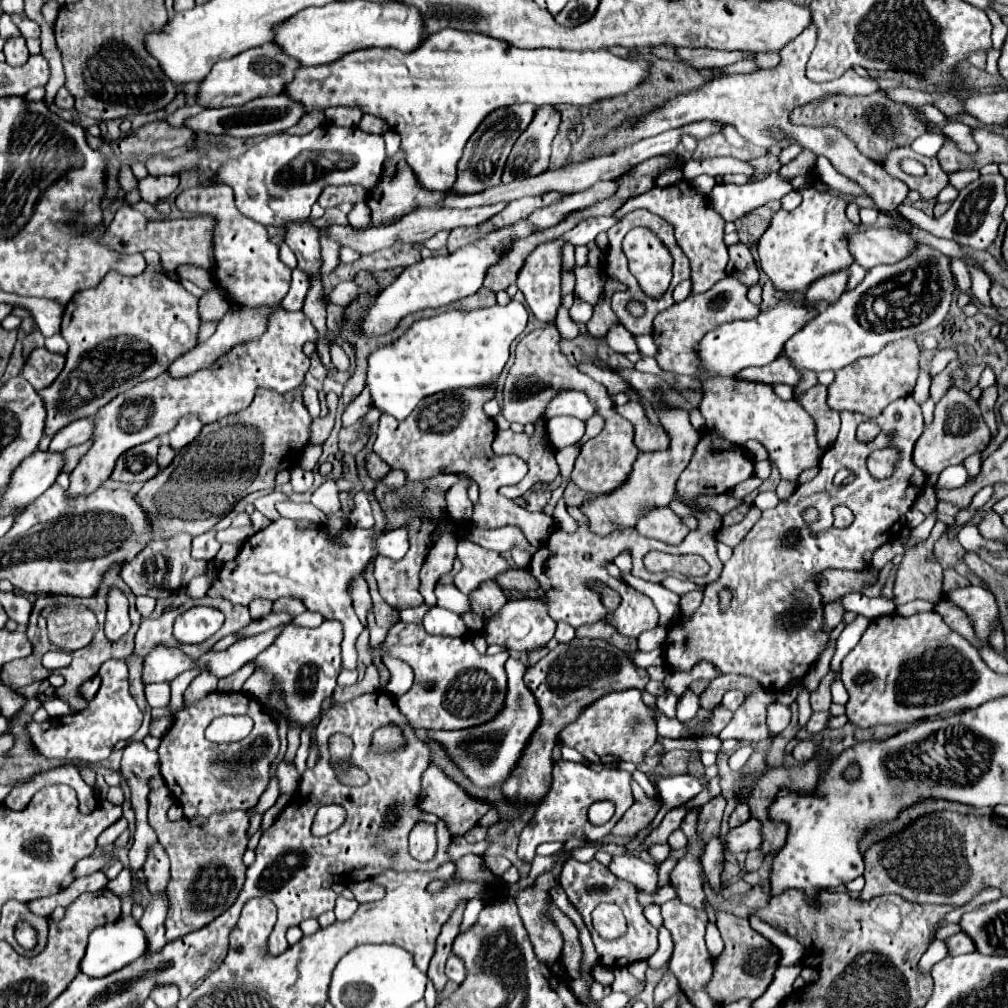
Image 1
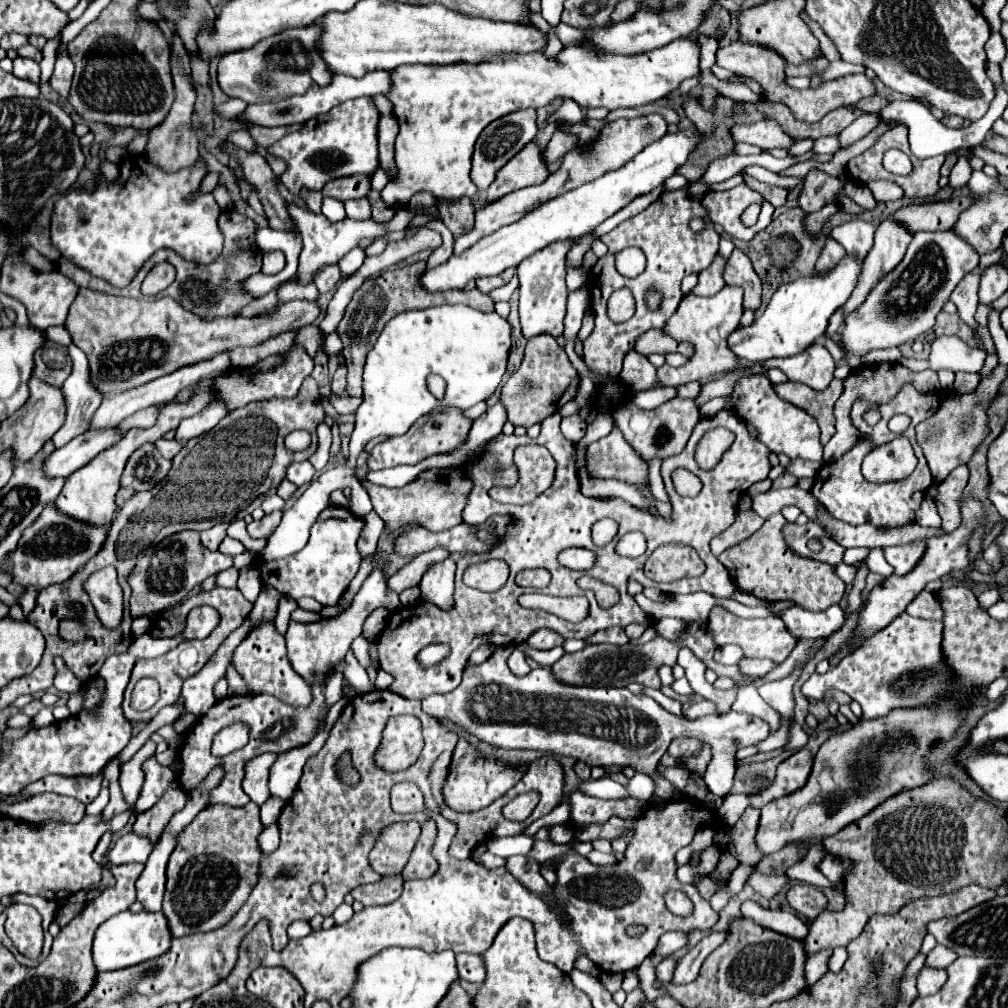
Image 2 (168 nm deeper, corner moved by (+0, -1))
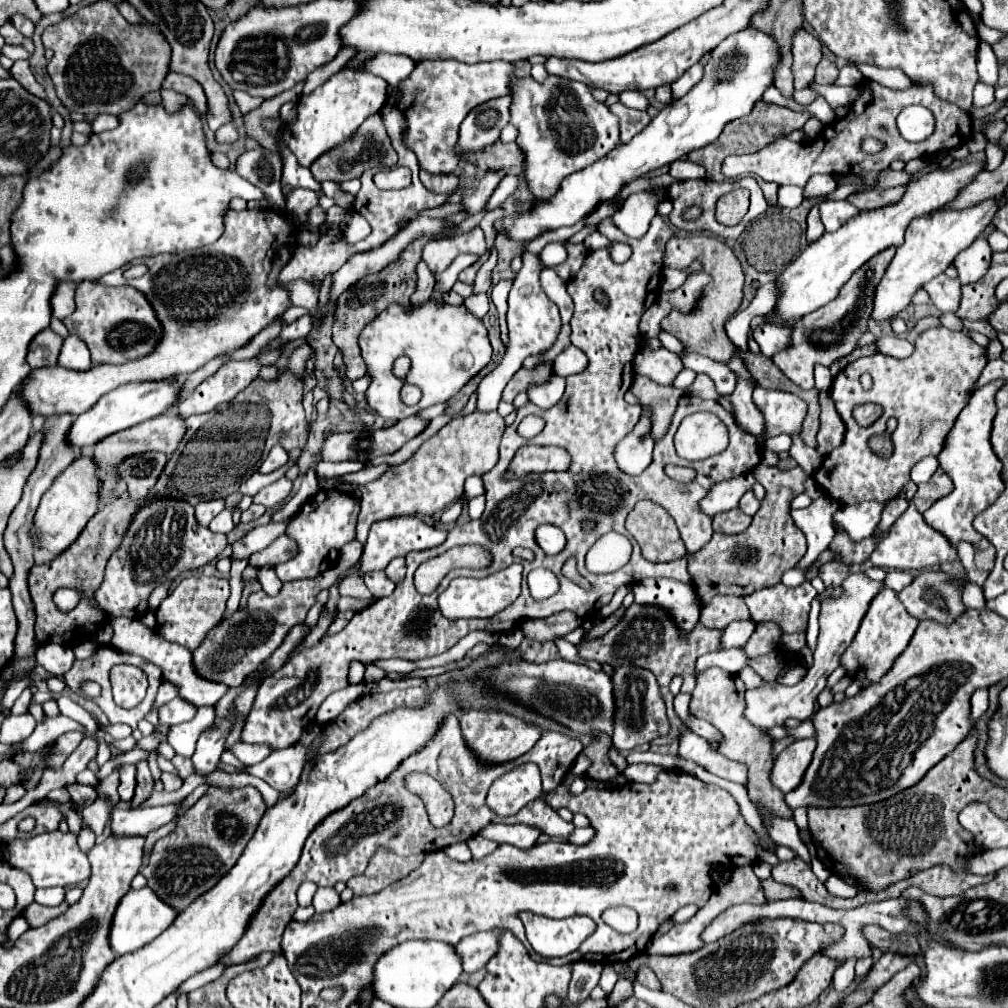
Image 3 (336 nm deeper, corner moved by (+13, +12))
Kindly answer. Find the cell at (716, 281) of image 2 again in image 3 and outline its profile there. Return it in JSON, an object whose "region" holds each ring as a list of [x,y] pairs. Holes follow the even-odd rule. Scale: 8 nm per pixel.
{"region":[[[665,267],[661,273],[663,273],[661,275],[661,291],[673,291],[673,289],[681,287],[685,283],[685,279],[687,279],[687,275],[677,271],[677,269],[667,269]]]}

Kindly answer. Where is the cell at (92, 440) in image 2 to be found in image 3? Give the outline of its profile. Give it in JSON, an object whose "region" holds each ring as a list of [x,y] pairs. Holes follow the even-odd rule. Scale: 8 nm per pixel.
{"region":[[[169,377],[161,381],[135,381],[113,389],[111,393],[103,395],[103,399],[97,401],[89,411],[75,417],[73,427],[69,431],[69,443],[73,443],[73,447],[77,449],[93,447],[93,443],[97,443],[97,439],[103,439],[105,435],[113,435],[121,429],[129,429],[137,423],[143,423],[145,419],[153,419],[167,413],[171,407],[177,405],[183,381],[185,377]]]}

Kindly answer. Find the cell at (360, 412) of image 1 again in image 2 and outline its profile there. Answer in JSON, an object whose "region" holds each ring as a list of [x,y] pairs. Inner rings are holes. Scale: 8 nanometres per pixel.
{"region":[[[330,396],[330,404],[336,408],[338,414],[354,414],[358,404],[362,400],[360,398],[350,398],[350,396]]]}

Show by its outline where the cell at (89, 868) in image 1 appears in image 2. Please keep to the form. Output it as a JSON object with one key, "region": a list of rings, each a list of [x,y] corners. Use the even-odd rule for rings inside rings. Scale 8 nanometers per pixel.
{"region":[[[126,834],[114,842],[114,846],[108,852],[108,862],[118,866],[126,862],[140,862],[144,864],[152,852],[152,844],[146,838],[140,838],[136,834]]]}

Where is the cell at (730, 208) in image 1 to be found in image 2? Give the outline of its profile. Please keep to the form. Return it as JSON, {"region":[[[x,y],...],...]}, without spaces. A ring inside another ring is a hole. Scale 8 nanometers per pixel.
{"region":[[[746,184],[737,185],[736,188],[730,188],[730,190],[722,190],[722,192],[708,192],[702,198],[702,204],[706,204],[706,208],[710,210],[712,222],[724,226],[724,232],[728,232],[730,236],[746,240],[746,242],[756,232],[766,228],[774,214],[774,206],[760,192],[748,188]],[[750,204],[760,204],[762,212],[754,226],[744,226],[740,216]]]}

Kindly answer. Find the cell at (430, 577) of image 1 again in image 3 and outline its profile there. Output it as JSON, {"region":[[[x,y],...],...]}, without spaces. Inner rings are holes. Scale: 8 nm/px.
{"region":[[[473,411],[451,419],[431,439],[423,441],[409,461],[391,467],[373,483],[359,485],[361,513],[357,519],[357,541],[365,545],[369,527],[375,521],[403,515],[433,515],[463,495],[463,483],[471,475],[483,475],[499,461],[499,443],[505,421],[497,411]]]}

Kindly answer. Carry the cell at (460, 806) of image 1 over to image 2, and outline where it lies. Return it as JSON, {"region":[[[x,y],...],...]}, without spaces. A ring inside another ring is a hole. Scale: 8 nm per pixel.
{"region":[[[460,738],[460,742],[456,744],[454,754],[452,754],[446,784],[442,788],[444,802],[454,812],[476,812],[480,808],[490,806],[494,800],[498,800],[502,794],[506,794],[524,776],[524,772],[526,772],[526,768],[516,770],[516,768],[508,768],[508,766],[494,762],[494,760],[478,758],[474,748],[470,748],[470,744],[464,738]]]}

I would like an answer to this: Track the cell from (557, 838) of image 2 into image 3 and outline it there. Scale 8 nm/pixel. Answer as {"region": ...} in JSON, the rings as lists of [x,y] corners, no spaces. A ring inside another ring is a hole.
{"region":[[[487,825],[479,831],[481,837],[485,839],[491,839],[491,841],[497,841],[497,843],[511,843],[515,847],[523,847],[523,849],[529,849],[537,843],[539,839],[539,831],[531,825]]]}

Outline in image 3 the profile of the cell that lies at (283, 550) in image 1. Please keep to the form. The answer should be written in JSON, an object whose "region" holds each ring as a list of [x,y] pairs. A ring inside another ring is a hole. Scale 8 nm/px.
{"region":[[[321,489],[317,495],[309,497],[307,503],[299,509],[299,513],[293,515],[287,527],[287,535],[297,541],[299,553],[287,563],[277,565],[277,577],[283,583],[297,581],[297,579],[313,579],[317,577],[317,573],[321,575],[329,567],[335,567],[341,547],[353,541],[357,515],[359,515],[357,497],[343,493],[339,489]]]}

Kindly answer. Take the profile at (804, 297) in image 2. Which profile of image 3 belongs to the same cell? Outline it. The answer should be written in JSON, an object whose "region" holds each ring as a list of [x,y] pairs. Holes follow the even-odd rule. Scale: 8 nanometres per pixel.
{"region":[[[971,161],[963,163],[955,169],[933,169],[913,181],[907,183],[905,195],[891,205],[879,207],[879,209],[867,209],[859,211],[853,219],[849,219],[839,231],[835,233],[823,233],[815,243],[807,245],[807,249],[797,257],[785,273],[777,277],[777,283],[781,287],[779,301],[775,305],[775,315],[781,321],[795,321],[801,315],[807,315],[809,311],[815,311],[817,307],[833,301],[837,297],[837,291],[845,285],[845,281],[871,257],[877,253],[889,249],[889,247],[899,247],[905,241],[905,229],[913,219],[931,215],[945,205],[949,205],[961,189],[965,189],[973,179],[985,169],[983,161]]]}

